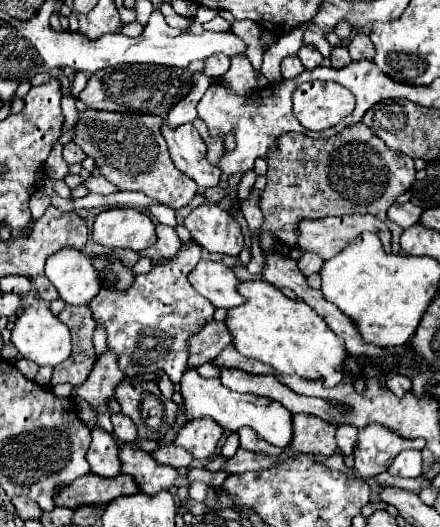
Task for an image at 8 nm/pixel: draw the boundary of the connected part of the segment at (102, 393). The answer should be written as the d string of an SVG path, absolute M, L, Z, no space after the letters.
M105 351L97 359L87 381L83 385L73 387L73 393L71 393L73 397L79 397L91 405L91 409L97 413L97 425L109 433L113 433L113 425L109 419L111 411L109 411L107 403L109 403L109 399L113 399L115 385L119 385L121 379L123 379L123 373L117 367L117 357L109 351Z

